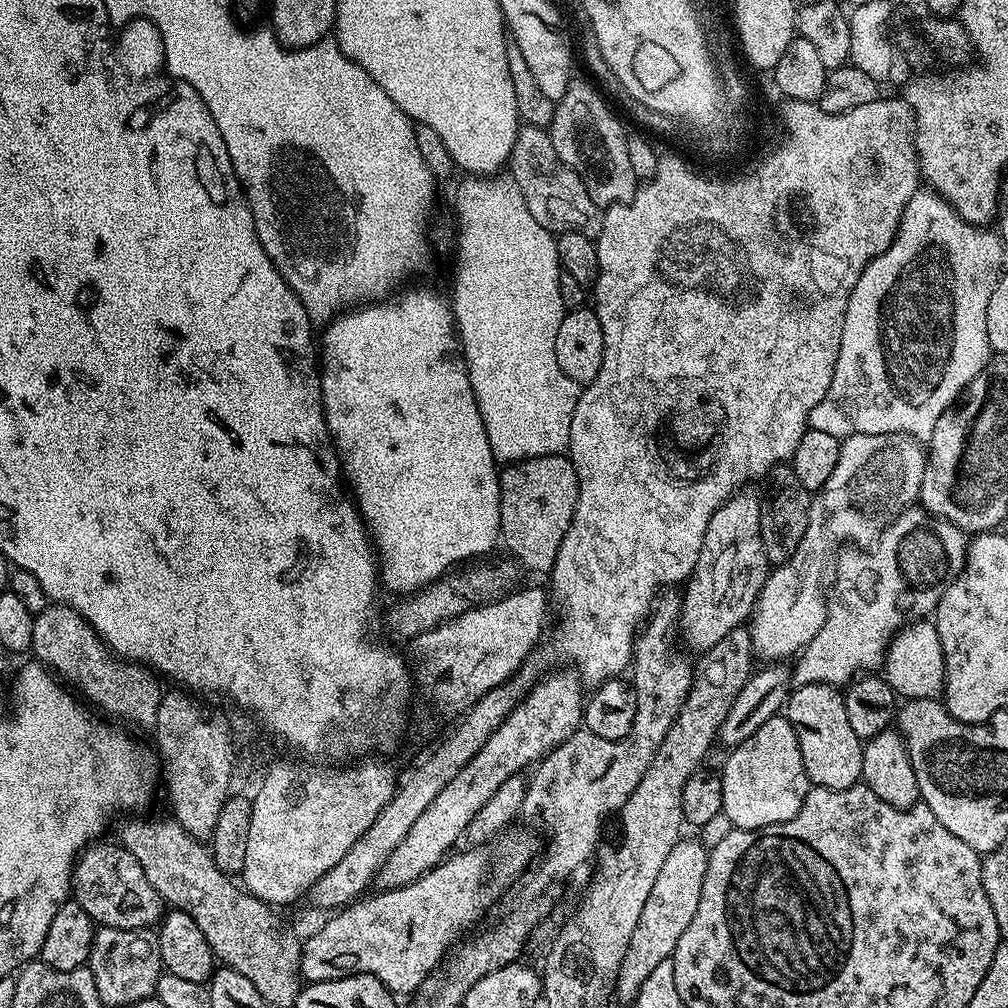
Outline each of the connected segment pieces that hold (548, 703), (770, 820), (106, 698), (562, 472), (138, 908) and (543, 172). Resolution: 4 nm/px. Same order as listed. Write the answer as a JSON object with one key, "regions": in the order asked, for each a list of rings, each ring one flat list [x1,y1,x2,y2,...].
{"regions":[[[549,671,537,680,516,709,502,722,502,726,498,726,498,730,486,738,482,750,478,750,478,754,474,754,474,758,470,758,470,762,466,762,466,766,462,766,462,770,458,770,458,774,454,774,454,778,442,786,438,798,434,798,434,802,422,810,418,822,410,826,410,834,402,838,398,850,390,854,380,870,378,880,384,883,381,885,385,889,412,884,419,876,426,875,436,867,457,847,456,843,461,843,466,826,470,826,474,814,485,806,506,778,515,772,531,769,582,727,586,703,582,681,575,671,556,671]],[[787,715,771,716,746,742,736,745,727,753,728,761,724,764,724,772,719,773,722,782,722,806,726,818,730,818,733,829,765,828,771,824,781,824,802,810,802,802,806,798,810,781,806,774,806,766,802,762,802,750,798,746,798,734,794,734,794,726]],[[52,602,46,610,35,613,30,652,49,672,75,689,89,705,97,704,105,712,105,717,113,716,108,718,125,725,133,724,136,728,151,729,155,725,162,695,161,677,139,662,117,656,78,610]],[[567,455,530,456,527,460,518,460,507,465,508,469,500,472,500,534,502,544,509,548,511,555,521,565,524,564,532,572,551,573,554,562,558,558,558,550,562,546,562,538,566,538,566,530,570,526,572,516,576,513,576,502,580,498,580,479,571,459]],[[96,842,80,853,72,871,71,891,75,903,90,914,97,925,106,928,155,929,164,919,166,905,164,899,150,886,150,878,146,878,146,870,138,863,138,858,130,854,119,843,104,844]],[[529,124,521,127,512,147,511,168,511,179,515,180,518,190,522,190,522,198,526,198,530,214,534,214,542,227,553,234,581,232,593,238,599,236,604,221,601,205,590,198,578,173,558,158,549,129,535,128]]]}

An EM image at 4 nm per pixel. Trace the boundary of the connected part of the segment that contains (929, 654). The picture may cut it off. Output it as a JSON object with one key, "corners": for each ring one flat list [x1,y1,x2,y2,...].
{"corners":[[931,619,913,620,895,633,892,643,884,657,882,675,888,685,893,688,897,697,909,700,935,700,944,691,944,655,942,654,942,638,938,638,938,630]]}

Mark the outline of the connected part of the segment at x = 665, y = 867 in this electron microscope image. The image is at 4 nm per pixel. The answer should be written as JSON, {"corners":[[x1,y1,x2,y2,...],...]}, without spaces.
{"corners":[[682,838,674,850,670,850,666,862,662,862,662,871,650,889,650,898,646,898,646,906,642,906,642,915,638,917,638,927,630,937,626,958,622,958,620,963,614,989,615,999,632,1002,658,964,671,957,678,946,678,938,682,938,686,926,690,926,694,913,698,910,698,898,702,894,702,882,706,878,709,853,709,849,699,839,696,840]]}

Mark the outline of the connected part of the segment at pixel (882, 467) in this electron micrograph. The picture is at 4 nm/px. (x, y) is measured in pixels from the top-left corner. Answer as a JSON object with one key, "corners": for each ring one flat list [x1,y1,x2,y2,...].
{"corners":[[854,434,843,437,834,474,830,474,830,478,826,478,826,486,813,495,810,522,806,522,806,534,802,534,798,550,794,550,794,554,783,564,777,564,769,571,760,596,756,599,750,631,752,650,759,659,761,656,764,662,787,661,787,656,795,657,811,642,814,634,822,630,828,613,826,577,836,553,849,542,856,546,871,545,907,508,917,503,925,459,926,452,921,441,906,434]]}

